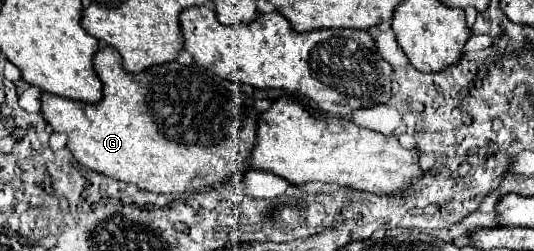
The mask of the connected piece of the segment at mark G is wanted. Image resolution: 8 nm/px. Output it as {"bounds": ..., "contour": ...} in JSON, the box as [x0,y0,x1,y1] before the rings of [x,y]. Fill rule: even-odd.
{"bounds":[41,46,259,194],"contour":[[[111,46],[95,54],[93,66],[103,82],[103,98],[99,102],[67,100],[47,92],[43,92],[41,98],[41,116],[51,124],[53,132],[67,134],[67,148],[83,166],[159,194],[189,192],[225,180],[233,182],[249,170],[245,160],[255,144],[255,122],[259,112],[253,108],[253,98],[241,90],[241,84],[221,80],[215,72],[207,70],[205,86],[205,68],[197,64],[183,66],[179,62],[165,62],[141,74],[129,74],[121,66],[119,52]],[[149,76],[153,76],[151,82],[147,82]]]}

